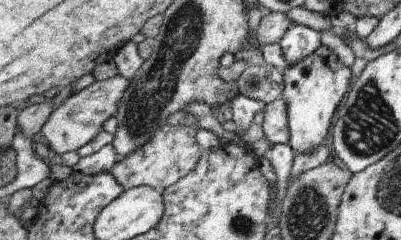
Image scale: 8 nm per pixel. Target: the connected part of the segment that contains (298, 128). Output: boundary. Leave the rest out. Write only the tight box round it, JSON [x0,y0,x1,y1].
[260,43,351,153]

